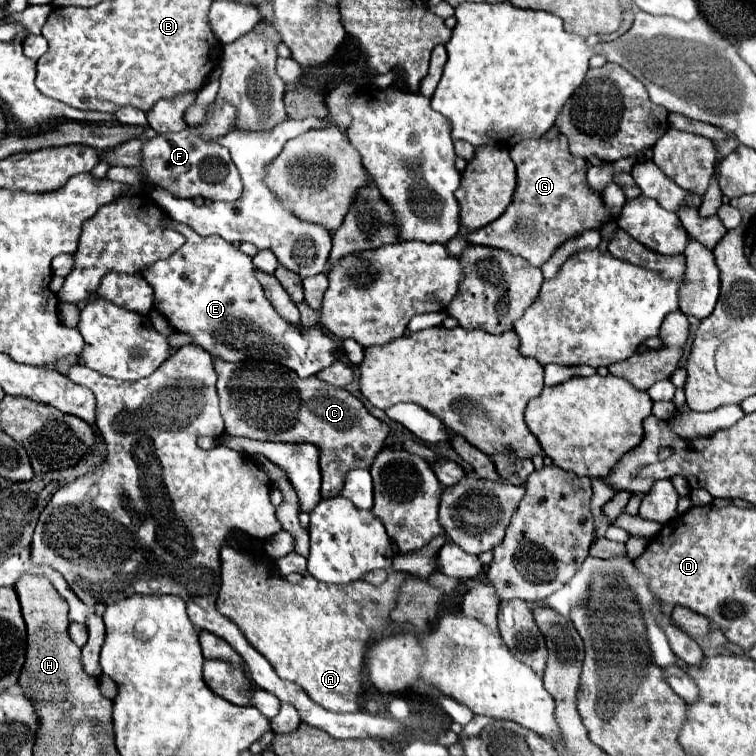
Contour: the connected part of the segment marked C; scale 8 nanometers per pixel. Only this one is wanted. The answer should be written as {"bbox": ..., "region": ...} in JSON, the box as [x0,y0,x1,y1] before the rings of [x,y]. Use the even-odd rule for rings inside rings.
{"bbox":[213,357,387,497],"region":[[[219,357],[213,359],[213,365],[215,365],[215,371],[219,375],[217,379],[217,393],[219,393],[219,399],[221,399],[221,415],[225,419],[225,431],[229,435],[239,435],[239,437],[251,437],[251,439],[259,439],[259,441],[283,441],[283,443],[315,443],[319,449],[321,449],[321,475],[323,475],[323,485],[321,485],[321,495],[323,497],[335,497],[339,495],[341,487],[343,487],[343,477],[347,475],[347,471],[351,469],[369,469],[375,455],[381,451],[383,447],[383,441],[387,437],[387,425],[383,421],[379,421],[377,417],[373,417],[367,407],[361,403],[361,399],[353,397],[349,391],[341,389],[341,387],[333,387],[325,381],[321,381],[319,377],[307,377],[307,379],[301,379],[295,371],[291,371],[289,367],[285,365],[279,365],[279,363],[273,363],[273,361],[237,361],[237,363],[229,363],[229,361],[223,361]]]}

